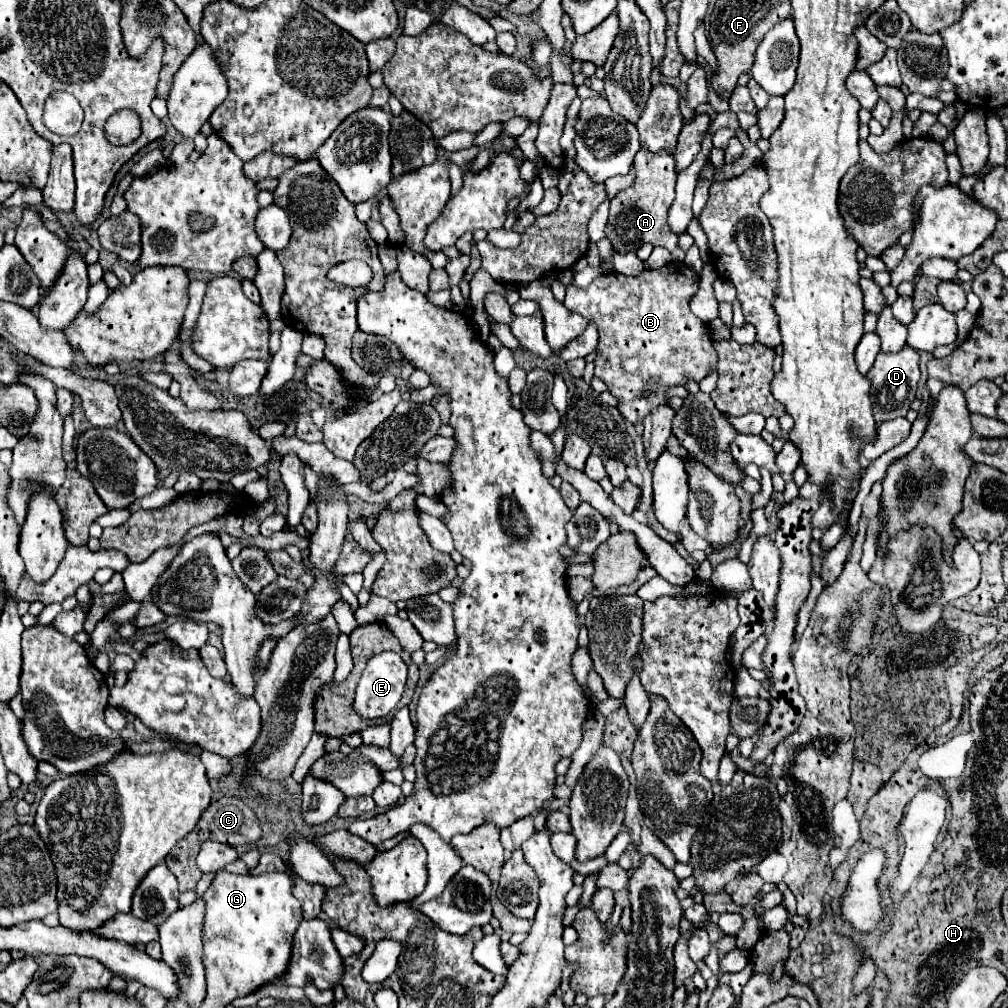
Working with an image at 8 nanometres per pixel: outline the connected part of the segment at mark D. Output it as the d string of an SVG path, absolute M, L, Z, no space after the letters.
M904 347L902 351L888 355L888 353L878 353L872 369L868 371L868 379L872 383L872 403L874 403L874 419L878 425L882 425L884 421L896 419L896 417L906 417L910 403L916 399L916 389L918 389L918 381L920 381L920 367L918 367L918 351L914 351L912 347Z

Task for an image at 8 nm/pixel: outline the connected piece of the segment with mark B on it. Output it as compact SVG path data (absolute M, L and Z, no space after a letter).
M672 261L662 269L644 269L638 277L606 273L584 289L574 285L566 289L564 305L570 311L582 315L586 321L596 323L598 327L600 339L596 349L594 375L600 377L608 385L608 391L620 399L618 409L630 423L642 423L644 417L656 405L660 405L660 401L666 401L666 389L670 385L680 385L684 375L690 375L694 381L702 381L718 367L718 353L714 349L710 327L688 307L694 291L698 291L698 273L680 261Z

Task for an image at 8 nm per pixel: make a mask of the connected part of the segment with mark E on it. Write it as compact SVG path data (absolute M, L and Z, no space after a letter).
M382 651L378 655L374 655L360 681L358 681L358 689L356 689L356 697L352 703L352 709L362 717L362 719L382 719L386 717L402 699L402 691L408 679L408 665L402 661L402 657L394 651Z

